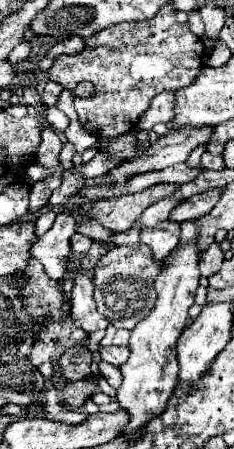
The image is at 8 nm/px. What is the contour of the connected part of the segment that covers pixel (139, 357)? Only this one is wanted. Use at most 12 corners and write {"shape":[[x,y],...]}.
{"shape":[[179,245],[157,301],[131,331],[119,407],[137,433],[177,383],[175,345],[199,287],[195,245]]}

